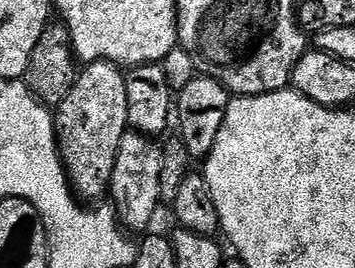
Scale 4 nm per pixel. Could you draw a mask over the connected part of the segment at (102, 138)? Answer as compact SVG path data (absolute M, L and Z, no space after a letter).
M89 61L77 75L76 81L70 84L70 95L62 99L55 110L56 146L60 148L60 162L67 171L69 185L73 194L82 201L86 199L101 200L102 195L109 192L110 181L114 171L115 160L118 159L119 147L130 126L127 117L127 97L125 70L109 61Z

